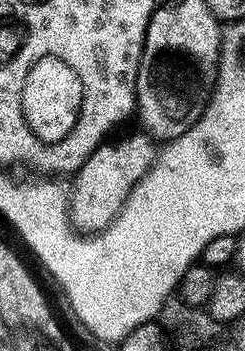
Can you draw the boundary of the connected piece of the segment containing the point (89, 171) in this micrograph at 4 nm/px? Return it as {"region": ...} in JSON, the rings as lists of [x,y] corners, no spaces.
{"region":[[[138,134],[127,135],[116,143],[104,141],[74,172],[75,184],[69,187],[69,210],[71,225],[76,231],[85,235],[104,231],[118,217],[129,193],[133,193],[136,185],[147,175],[155,161],[157,147],[146,134]]]}

